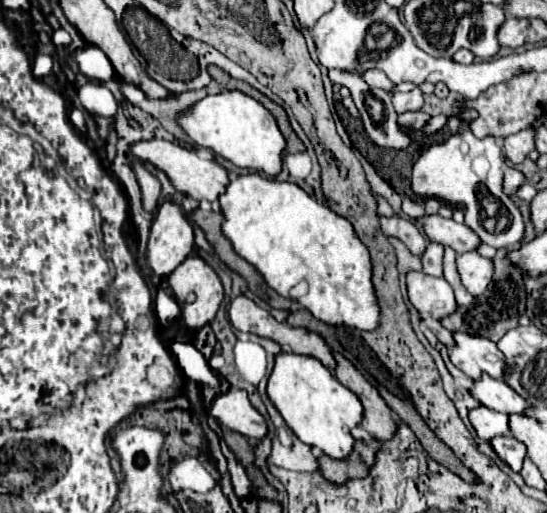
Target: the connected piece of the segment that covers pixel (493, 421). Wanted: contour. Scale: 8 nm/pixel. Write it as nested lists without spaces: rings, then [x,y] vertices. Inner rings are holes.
[[[477,407],[469,411],[469,421],[477,433],[479,439],[493,439],[497,435],[507,435],[509,427],[507,427],[507,415],[487,409],[487,407]]]

